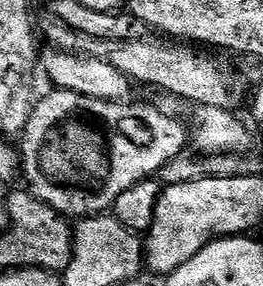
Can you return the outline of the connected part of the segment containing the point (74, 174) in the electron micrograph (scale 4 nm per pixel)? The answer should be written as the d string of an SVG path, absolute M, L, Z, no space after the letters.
M54 89L46 98L39 100L34 106L34 110L30 112L30 118L26 124L26 130L20 135L20 152L22 155L22 168L24 178L26 177L25 188L36 199L40 199L40 203L46 203L48 207L55 209L57 213L61 213L67 219L81 219L83 217L97 217L105 214L107 210L113 206L121 193L128 191L128 187L132 187L141 181L151 180L164 167L164 163L168 163L172 159L183 156L182 149L188 145L188 129L181 125L178 121L173 121L166 113L161 113L158 109L149 109L146 105L130 105L131 103L123 103L121 101L105 101L104 99L94 99L85 97L76 91L68 91L67 89Z

